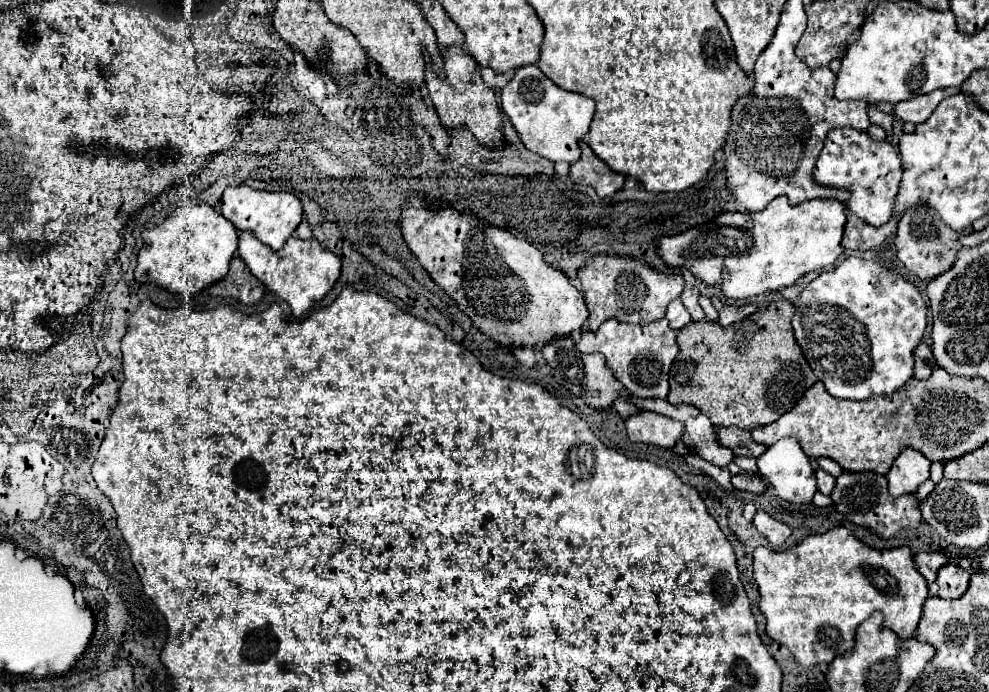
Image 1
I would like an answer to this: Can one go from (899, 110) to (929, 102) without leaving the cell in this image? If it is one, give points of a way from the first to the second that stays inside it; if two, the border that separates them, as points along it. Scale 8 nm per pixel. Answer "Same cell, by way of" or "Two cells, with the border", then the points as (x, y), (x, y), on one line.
Same cell, by way of (914, 107)

